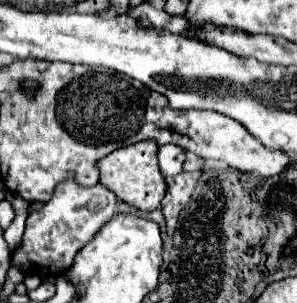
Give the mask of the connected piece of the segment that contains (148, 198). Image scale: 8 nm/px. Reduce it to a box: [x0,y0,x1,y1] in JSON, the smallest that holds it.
[98,140,166,212]

